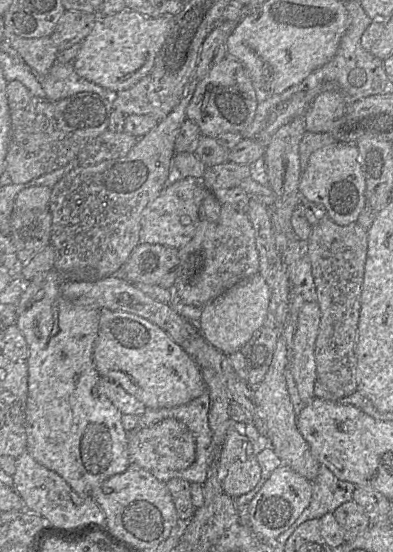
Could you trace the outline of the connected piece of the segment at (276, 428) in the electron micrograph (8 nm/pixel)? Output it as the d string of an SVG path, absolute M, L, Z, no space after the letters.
M282 332L277 340L271 364L263 380L254 388L257 407L264 413L268 425L268 439L274 453L283 464L312 482L318 475L320 463L311 454L310 447L296 426L297 415L290 401L285 382L284 370L289 363L289 350L285 334Z

